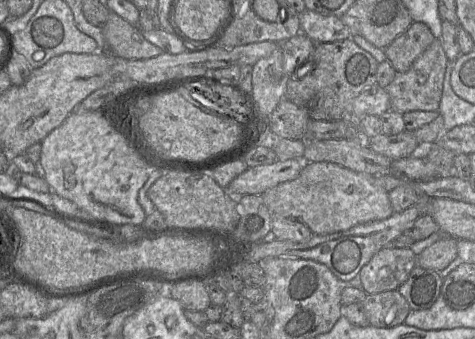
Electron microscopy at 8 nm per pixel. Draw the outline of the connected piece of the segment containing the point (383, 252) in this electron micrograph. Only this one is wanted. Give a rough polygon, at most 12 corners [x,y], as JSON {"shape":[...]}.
{"shape":[[384,247],[358,275],[367,294],[397,290],[416,265],[410,247]]}

